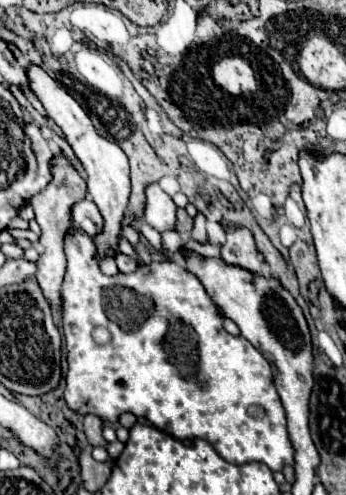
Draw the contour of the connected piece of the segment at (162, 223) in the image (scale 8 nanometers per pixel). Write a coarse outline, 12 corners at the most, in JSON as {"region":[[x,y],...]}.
{"region":[[157,182],[145,188],[145,222],[175,228],[175,202]]}

